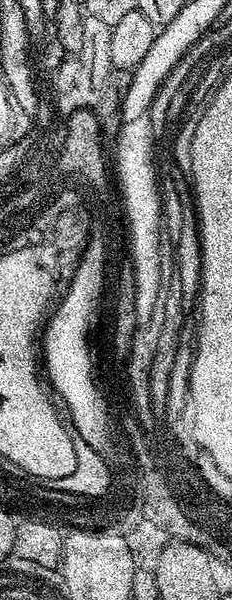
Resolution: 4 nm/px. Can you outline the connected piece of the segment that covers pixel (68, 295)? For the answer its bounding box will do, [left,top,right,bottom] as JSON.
[44,237,108,449]

